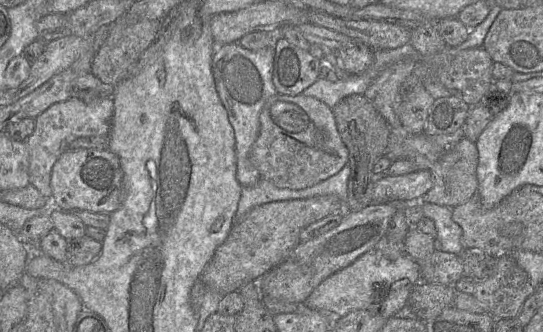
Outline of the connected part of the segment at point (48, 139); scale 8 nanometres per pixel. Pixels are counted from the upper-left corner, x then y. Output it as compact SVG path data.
M108 96L92 102L84 102L79 98L71 98L67 101L54 103L38 115L34 119L35 128L33 133L24 141L29 154L30 185L35 187L45 198L50 199L51 203L51 172L59 156L75 138L108 137L113 114L113 96Z

